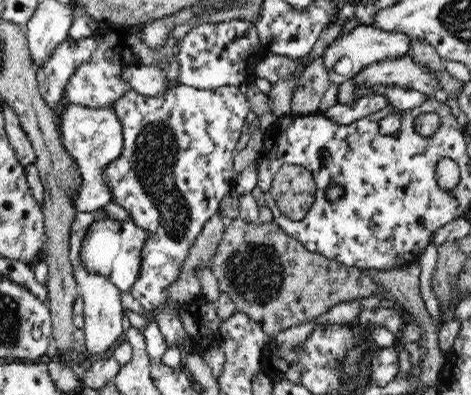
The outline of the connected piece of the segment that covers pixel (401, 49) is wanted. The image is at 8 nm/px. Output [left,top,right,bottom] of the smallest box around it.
[321,24,411,84]

